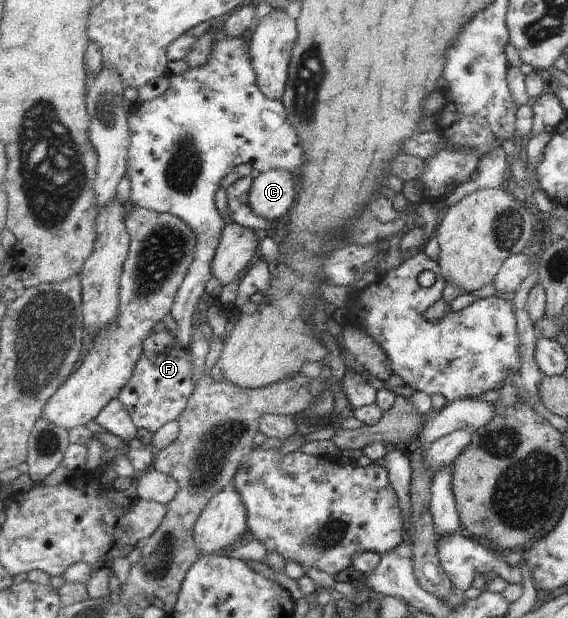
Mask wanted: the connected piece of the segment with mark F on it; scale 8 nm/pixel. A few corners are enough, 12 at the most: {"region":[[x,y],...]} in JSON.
{"region":[[161,327],[119,395],[138,429],[178,421],[191,351]]}

